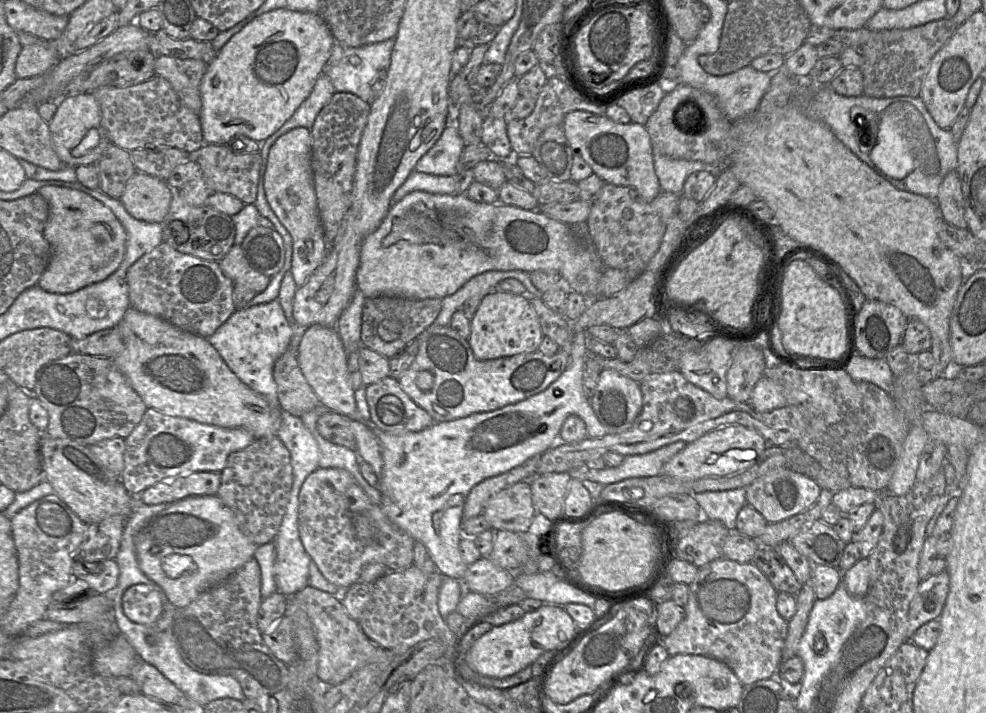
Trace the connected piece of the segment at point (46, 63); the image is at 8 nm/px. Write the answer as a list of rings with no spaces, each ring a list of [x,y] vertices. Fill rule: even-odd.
[[[50,42],[23,46],[15,65],[18,79],[44,75],[60,60],[62,54]]]

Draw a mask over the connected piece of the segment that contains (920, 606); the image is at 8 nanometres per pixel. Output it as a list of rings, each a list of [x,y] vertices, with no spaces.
[[[947,571],[929,575],[920,582],[908,612],[907,636],[910,641],[922,625],[940,617],[948,596],[949,584]]]

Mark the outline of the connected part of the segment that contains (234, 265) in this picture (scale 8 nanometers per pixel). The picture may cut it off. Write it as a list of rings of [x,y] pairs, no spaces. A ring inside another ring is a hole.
[[[234,244],[218,263],[226,277],[234,283],[241,283],[250,287],[257,293],[264,291],[270,282],[271,277],[261,274],[249,266],[241,244]]]

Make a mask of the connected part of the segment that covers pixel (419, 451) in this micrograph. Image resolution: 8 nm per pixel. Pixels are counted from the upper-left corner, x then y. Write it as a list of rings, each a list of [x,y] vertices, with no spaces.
[[[587,331],[575,332],[565,371],[546,390],[517,403],[435,422],[416,432],[391,434],[372,426],[382,449],[383,468],[378,480],[380,505],[396,526],[427,547],[437,570],[444,576],[462,580],[468,568],[459,544],[464,536],[463,508],[474,486],[553,447],[559,441],[562,424],[569,415],[582,418],[589,438],[607,434],[583,392],[587,338]]]

